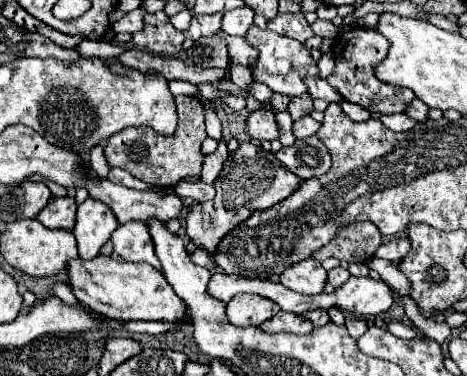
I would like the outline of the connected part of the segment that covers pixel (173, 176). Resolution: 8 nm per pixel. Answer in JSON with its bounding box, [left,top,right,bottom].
[105,95,207,187]

